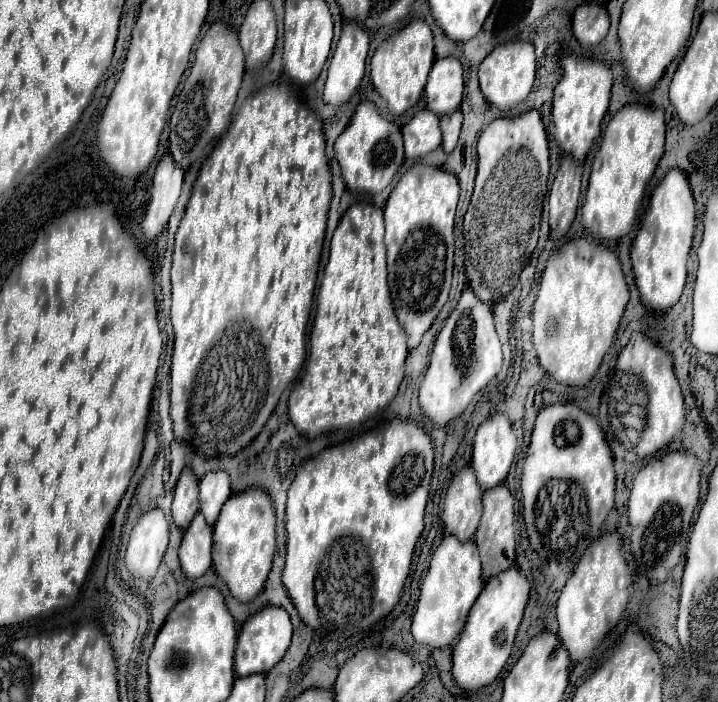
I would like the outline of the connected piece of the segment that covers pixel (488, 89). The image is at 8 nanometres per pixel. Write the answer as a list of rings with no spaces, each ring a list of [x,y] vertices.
[[[516,40],[508,44],[498,44],[480,64],[480,70],[478,70],[480,90],[486,102],[490,102],[500,110],[510,110],[516,104],[526,100],[534,82],[534,74],[536,74],[536,62],[534,62],[534,46],[530,42]]]

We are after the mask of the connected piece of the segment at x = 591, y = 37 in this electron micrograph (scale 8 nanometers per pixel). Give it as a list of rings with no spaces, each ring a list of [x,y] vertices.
[[[582,4],[574,10],[572,32],[584,48],[600,44],[608,32],[608,26],[608,12],[598,4]]]

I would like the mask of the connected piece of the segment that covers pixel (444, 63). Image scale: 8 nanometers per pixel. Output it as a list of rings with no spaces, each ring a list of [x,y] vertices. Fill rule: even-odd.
[[[448,56],[448,58],[438,58],[428,74],[426,82],[426,104],[432,112],[438,116],[454,112],[460,102],[462,102],[462,92],[464,92],[464,70],[458,58]]]

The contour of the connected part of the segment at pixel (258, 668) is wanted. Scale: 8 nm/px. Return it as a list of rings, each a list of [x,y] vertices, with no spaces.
[[[266,606],[264,610],[250,616],[238,634],[238,646],[236,646],[236,658],[234,658],[234,670],[238,676],[250,676],[256,672],[268,672],[274,668],[286,654],[292,638],[292,624],[290,616],[280,606]]]

